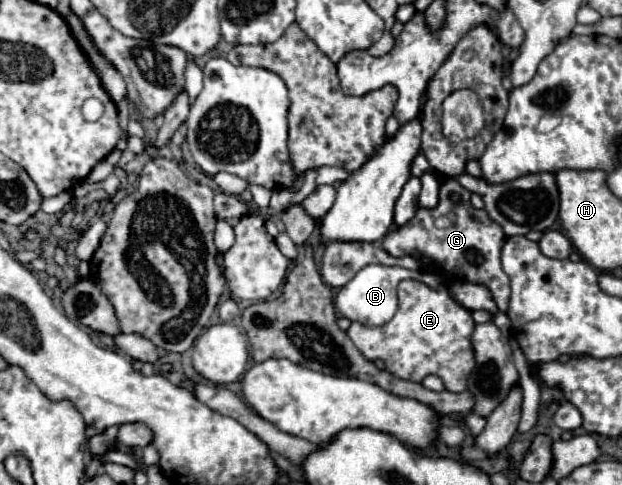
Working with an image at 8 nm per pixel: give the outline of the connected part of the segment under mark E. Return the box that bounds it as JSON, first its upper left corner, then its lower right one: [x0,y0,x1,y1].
[348,281,474,391]

